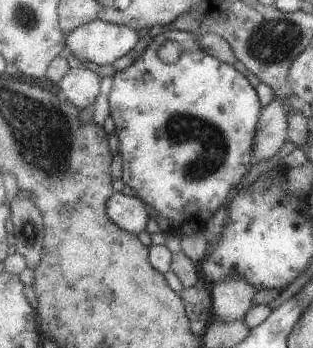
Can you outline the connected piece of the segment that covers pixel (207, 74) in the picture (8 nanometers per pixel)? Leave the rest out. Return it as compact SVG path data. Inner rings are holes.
M166 30L162 34L153 36L149 45L146 47L144 52L129 66L125 69L116 72L113 75L113 85L110 93L108 93L108 101L110 107L110 117L114 121L115 134L119 139L119 158L122 159L122 181L136 190L136 195L154 208L154 211L158 211L162 217L166 217L170 224L170 232L174 235L182 237L183 234L196 233L199 231L204 231L206 227L206 221L210 219L210 215L214 214L214 211L218 207L226 205L230 199L234 196L234 193L230 195L232 187L238 185L238 183L244 182L244 177L246 173L250 171L252 167L252 148L254 143L254 134L256 131L256 124L259 120L259 115L261 112L260 101L258 100L258 95L256 94L255 88L250 84L248 78L246 78L240 71L236 70L234 66L228 65L227 63L222 63L217 57L206 53L199 45L196 43L198 35L192 35L187 31L182 30ZM168 39L177 40L183 47L180 55L180 59L172 64L166 64L158 58L158 48L164 41Z

